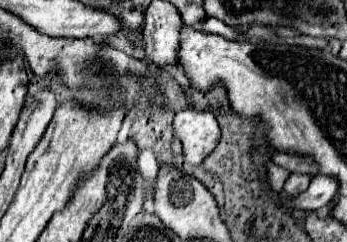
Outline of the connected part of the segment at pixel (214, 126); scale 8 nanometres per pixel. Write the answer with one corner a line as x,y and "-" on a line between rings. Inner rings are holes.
182,110
174,116
172,122
174,136
182,142
184,162
202,164
204,158
216,148
220,140
220,128
212,112
198,110

